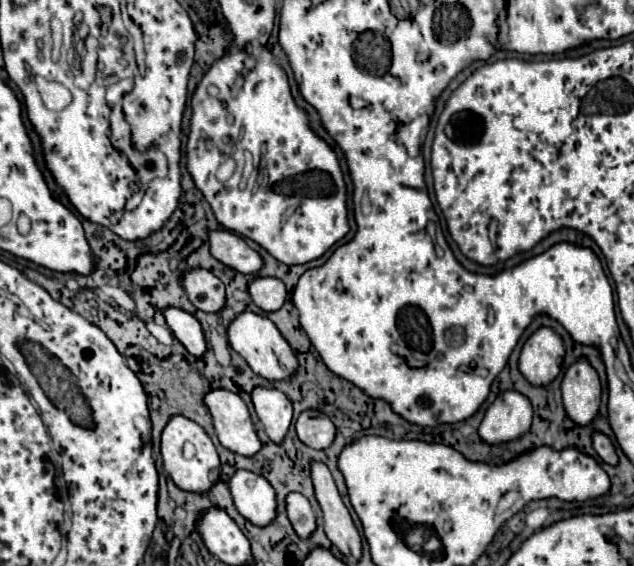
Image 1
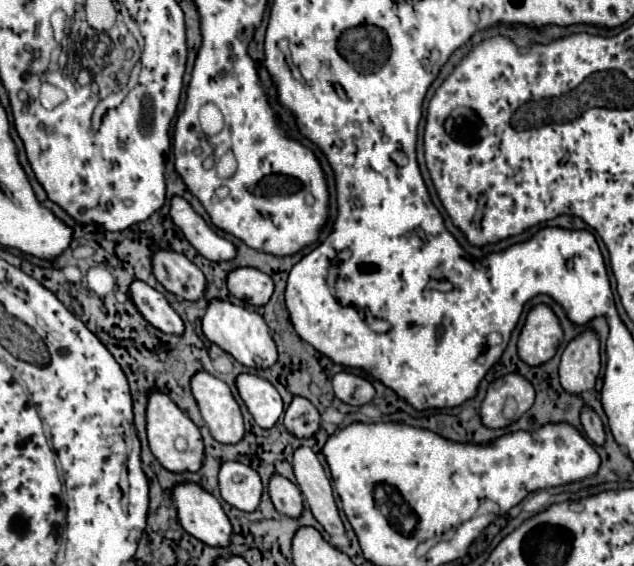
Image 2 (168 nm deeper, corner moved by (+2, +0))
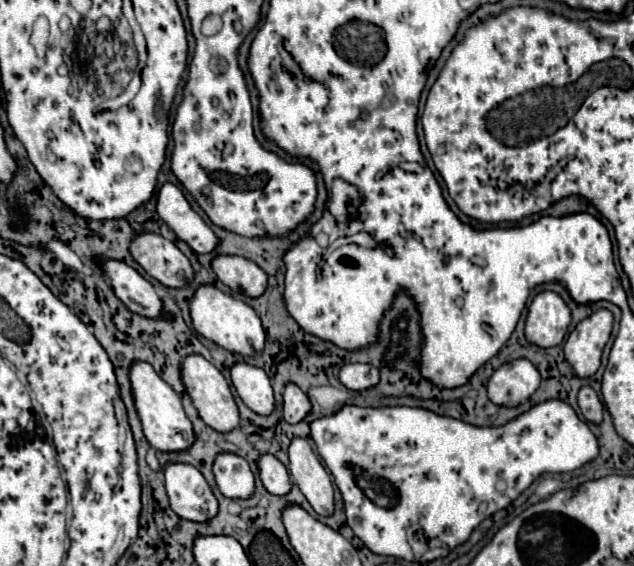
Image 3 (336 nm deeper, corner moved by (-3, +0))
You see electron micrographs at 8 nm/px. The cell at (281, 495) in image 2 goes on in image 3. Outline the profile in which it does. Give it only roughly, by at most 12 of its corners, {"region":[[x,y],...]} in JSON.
{"region":[[262,456],[260,478],[274,496],[292,488],[286,466],[274,456]]}

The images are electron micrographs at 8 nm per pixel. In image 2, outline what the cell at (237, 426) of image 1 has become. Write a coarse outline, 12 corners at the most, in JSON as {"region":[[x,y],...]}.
{"region":[[201,370],[191,392],[211,436],[243,438],[243,416],[229,386]]}

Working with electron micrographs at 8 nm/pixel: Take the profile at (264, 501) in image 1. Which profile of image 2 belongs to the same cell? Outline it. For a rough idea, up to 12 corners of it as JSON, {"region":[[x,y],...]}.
{"region":[[241,462],[219,468],[221,498],[253,512],[261,502],[259,474]]}

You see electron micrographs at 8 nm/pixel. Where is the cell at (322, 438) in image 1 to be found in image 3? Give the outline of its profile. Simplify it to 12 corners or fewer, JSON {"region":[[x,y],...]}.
{"region":[[286,384],[284,420],[298,424],[310,414],[308,396]]}

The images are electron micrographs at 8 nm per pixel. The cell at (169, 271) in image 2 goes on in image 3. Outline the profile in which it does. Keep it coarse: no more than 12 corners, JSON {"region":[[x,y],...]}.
{"region":[[146,232],[130,252],[168,288],[194,280],[190,260],[172,240]]}

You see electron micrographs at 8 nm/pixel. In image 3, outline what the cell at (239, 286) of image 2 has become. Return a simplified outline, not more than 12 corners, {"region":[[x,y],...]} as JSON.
{"region":[[216,256],[212,268],[230,290],[258,298],[268,274],[242,256]]}

